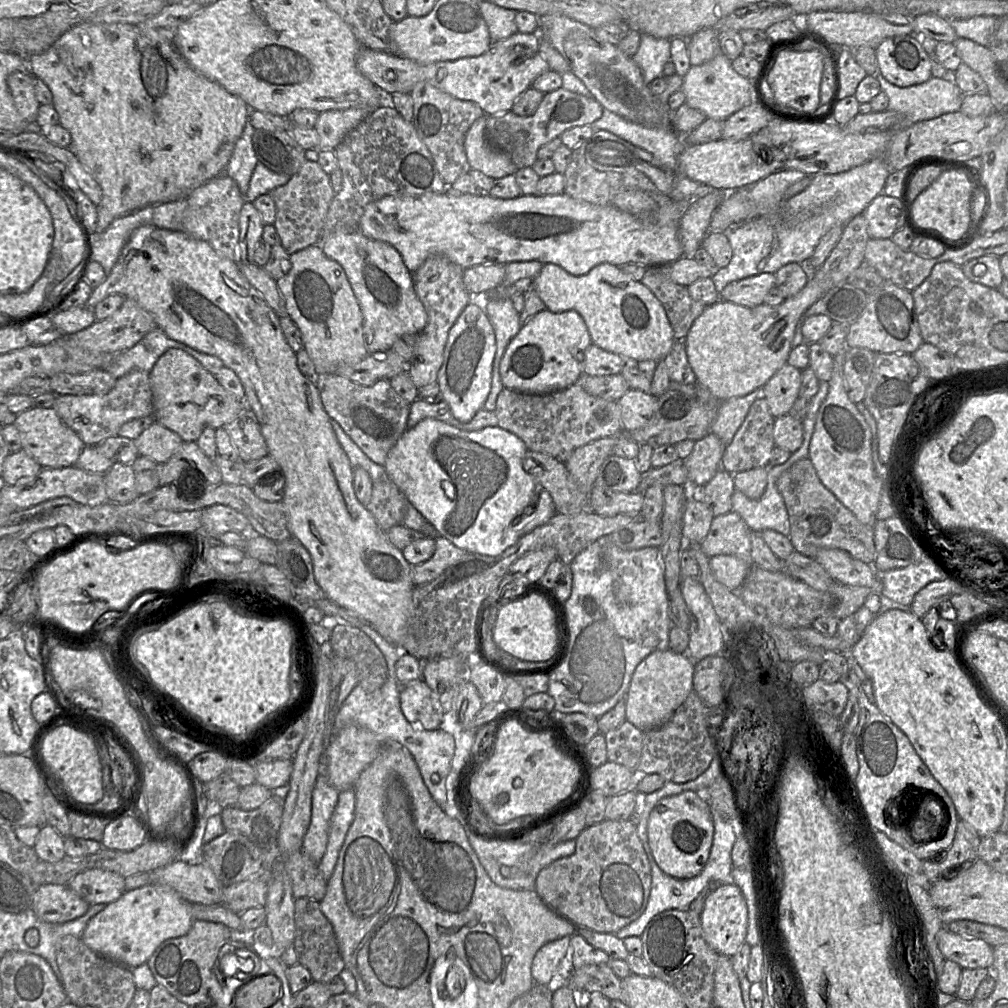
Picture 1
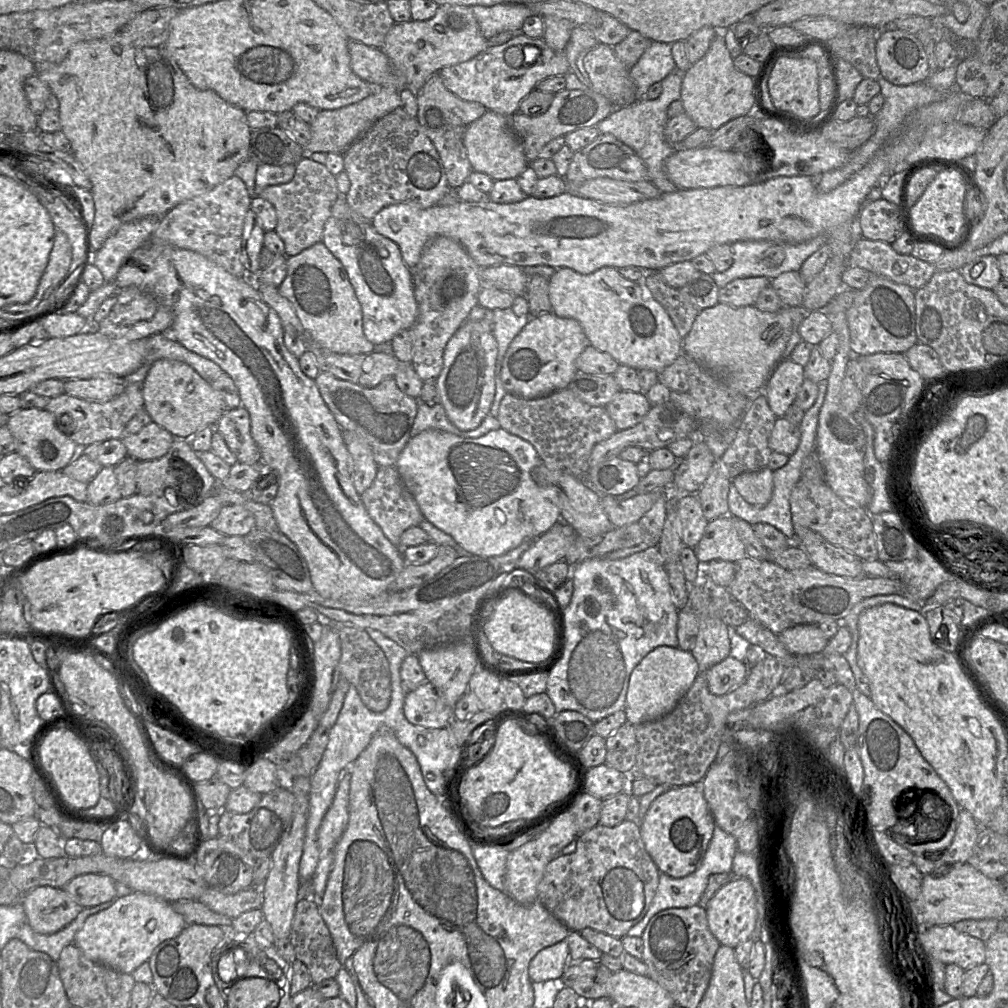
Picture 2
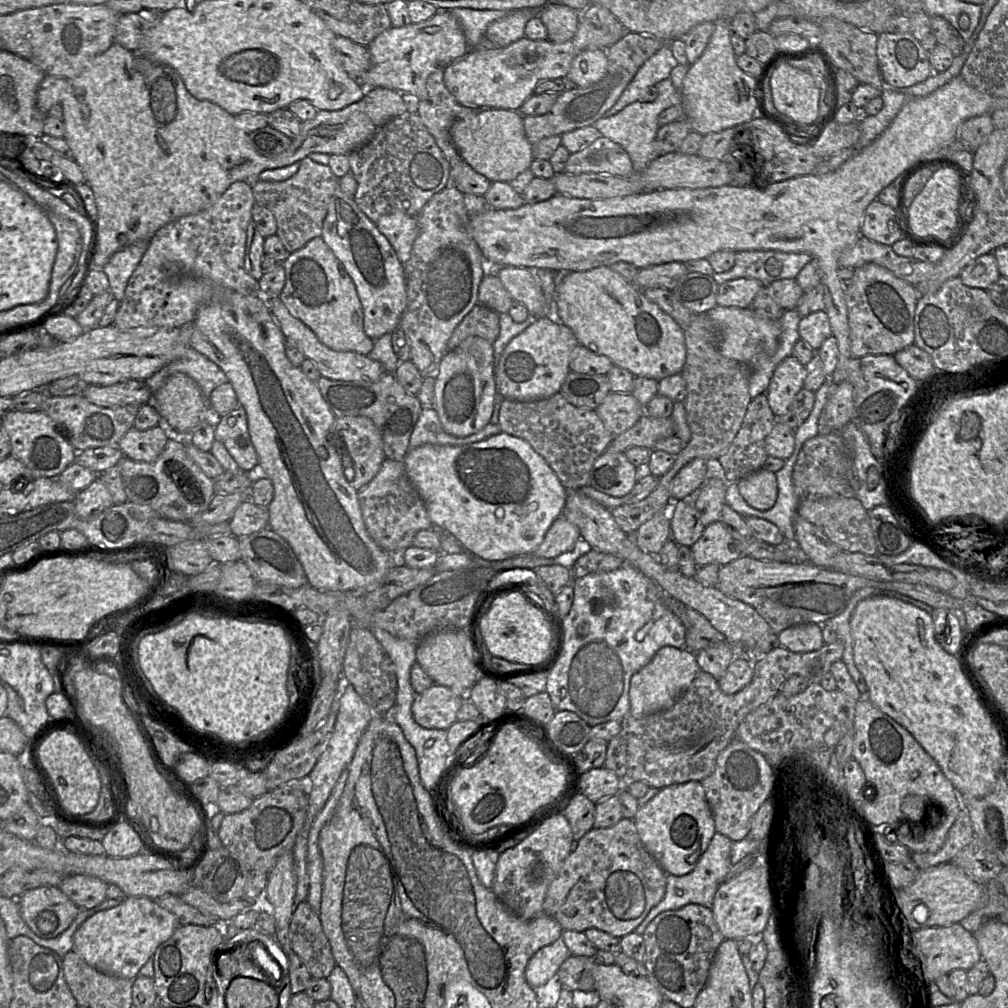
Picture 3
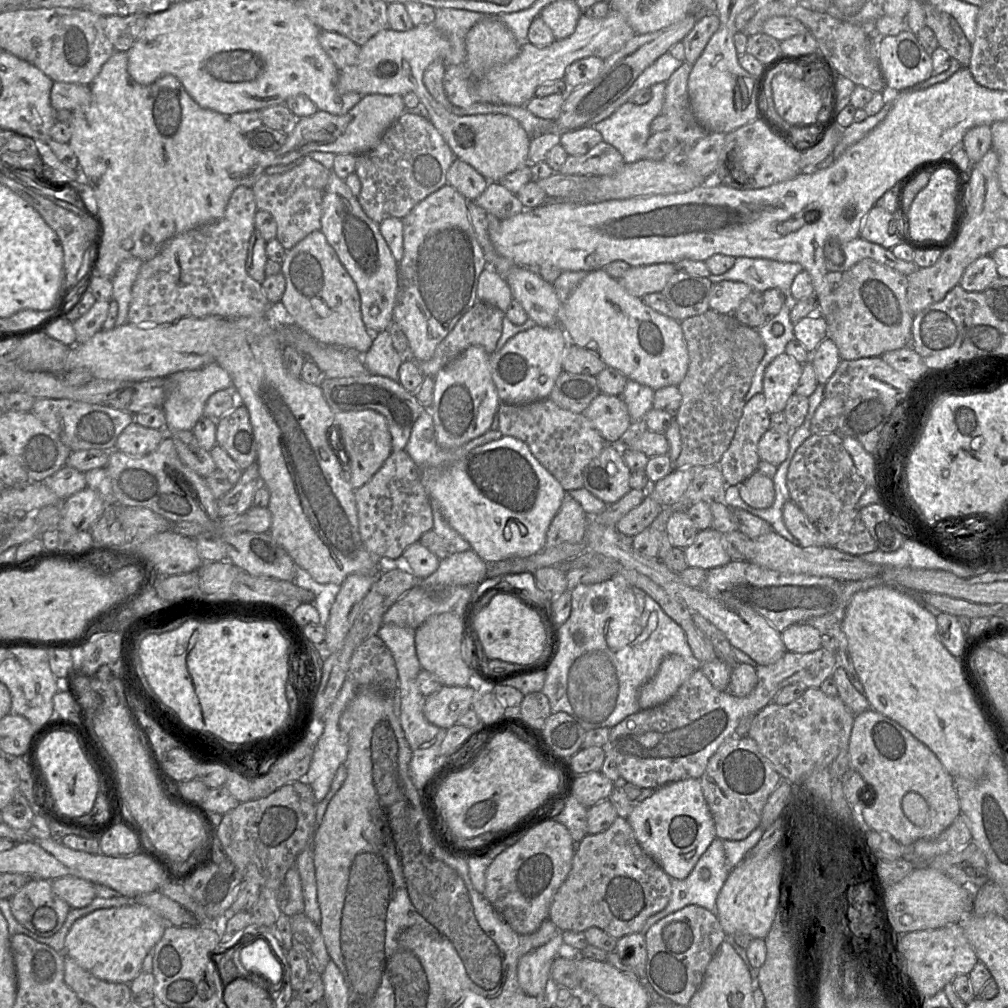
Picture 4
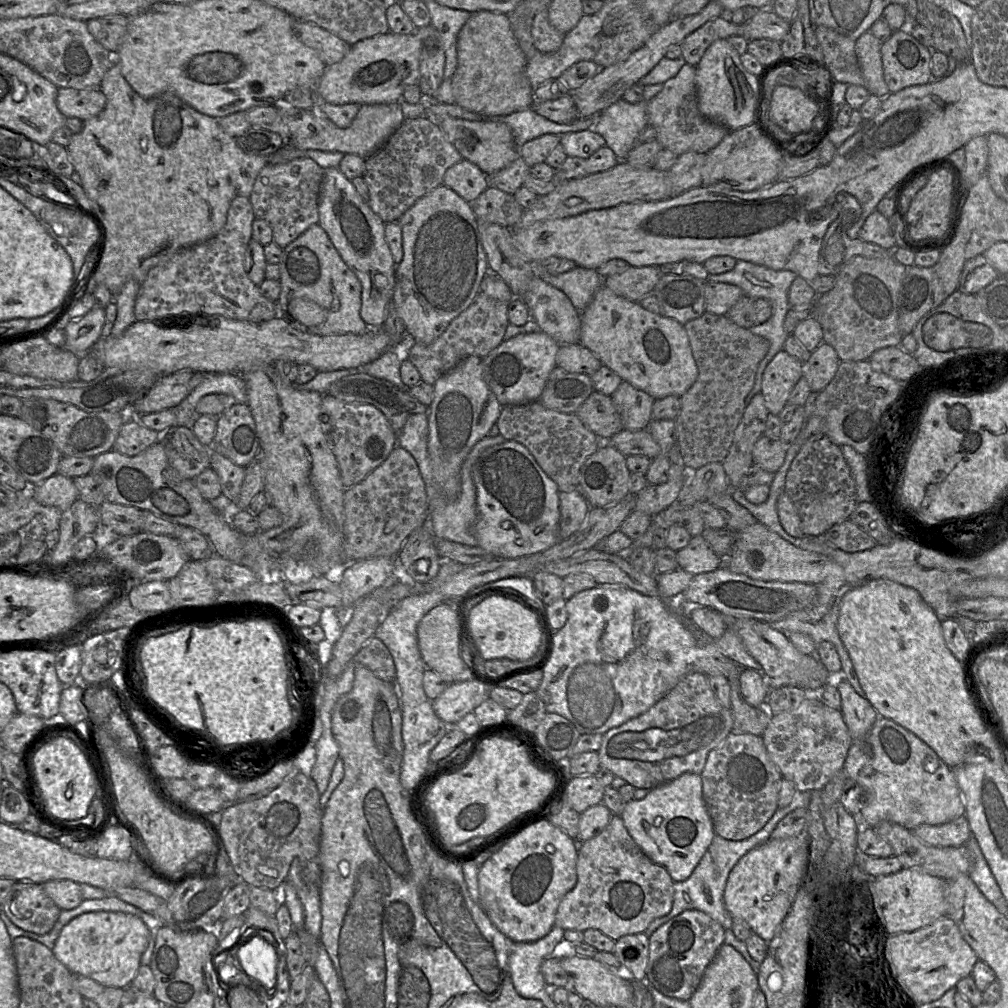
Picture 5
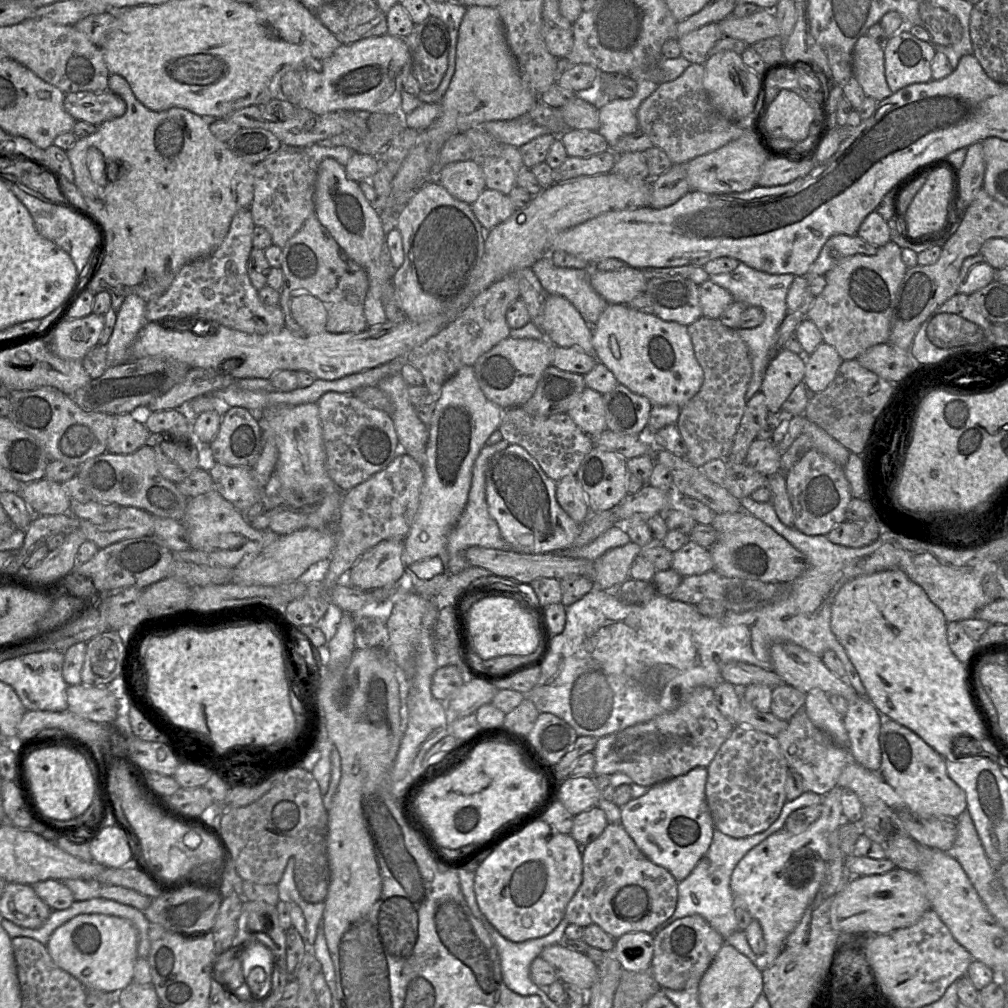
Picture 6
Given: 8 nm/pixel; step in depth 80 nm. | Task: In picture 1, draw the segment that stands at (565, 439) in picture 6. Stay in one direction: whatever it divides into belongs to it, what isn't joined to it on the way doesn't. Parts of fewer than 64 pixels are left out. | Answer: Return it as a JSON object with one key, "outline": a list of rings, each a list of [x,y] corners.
{"outline":[[[577,384],[548,394],[530,394],[504,387],[494,413],[498,426],[519,437],[528,450],[547,454],[563,464],[577,448],[623,430],[618,402],[592,396]]]}

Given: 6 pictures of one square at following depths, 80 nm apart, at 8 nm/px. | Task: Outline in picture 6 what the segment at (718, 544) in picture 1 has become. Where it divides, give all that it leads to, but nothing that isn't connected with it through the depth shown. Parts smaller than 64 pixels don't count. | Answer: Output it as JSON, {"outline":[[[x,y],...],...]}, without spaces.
{"outline":[[[689,540],[673,553],[672,569],[687,577],[714,570],[714,563],[708,549]]]}

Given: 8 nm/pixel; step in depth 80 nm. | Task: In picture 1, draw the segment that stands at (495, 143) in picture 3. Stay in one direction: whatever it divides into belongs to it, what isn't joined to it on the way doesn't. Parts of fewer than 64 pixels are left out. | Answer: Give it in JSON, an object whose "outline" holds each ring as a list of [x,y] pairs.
{"outline":[[[483,115],[473,122],[465,136],[464,148],[471,169],[495,180],[515,174],[518,169],[510,157],[488,142],[486,123],[487,115]]]}

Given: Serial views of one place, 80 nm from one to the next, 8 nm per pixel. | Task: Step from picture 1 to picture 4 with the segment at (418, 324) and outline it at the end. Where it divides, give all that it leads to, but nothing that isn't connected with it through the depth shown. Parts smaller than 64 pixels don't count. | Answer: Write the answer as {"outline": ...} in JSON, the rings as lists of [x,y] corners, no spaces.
{"outline":[[[331,171],[331,174],[329,176],[329,181],[327,184],[326,192],[323,197],[322,202],[322,216],[321,216],[321,231],[325,235],[328,243],[334,248],[335,252],[337,253],[339,260],[349,273],[349,275],[352,277],[352,279],[355,281],[359,294],[361,299],[361,317],[365,324],[365,327],[367,329],[367,332],[373,333],[372,335],[372,341],[374,340],[374,336],[382,331],[387,331],[387,328],[389,327],[390,323],[393,321],[393,311],[394,306],[396,303],[396,297],[398,292],[398,262],[393,257],[393,254],[385,241],[384,237],[382,236],[380,232],[379,224],[374,222],[371,218],[369,218],[364,210],[362,209],[358,198],[354,196],[350,190],[350,188],[346,185],[345,181],[339,178],[333,171]]]}

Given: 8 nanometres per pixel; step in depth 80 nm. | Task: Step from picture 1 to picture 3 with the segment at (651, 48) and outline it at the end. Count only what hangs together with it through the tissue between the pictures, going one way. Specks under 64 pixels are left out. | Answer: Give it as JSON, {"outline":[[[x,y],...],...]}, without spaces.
{"outline":[[[669,44],[662,46],[639,68],[634,78],[625,88],[617,102],[603,115],[609,117],[627,105],[639,100],[644,91],[670,77],[672,69],[678,64],[670,50]]]}

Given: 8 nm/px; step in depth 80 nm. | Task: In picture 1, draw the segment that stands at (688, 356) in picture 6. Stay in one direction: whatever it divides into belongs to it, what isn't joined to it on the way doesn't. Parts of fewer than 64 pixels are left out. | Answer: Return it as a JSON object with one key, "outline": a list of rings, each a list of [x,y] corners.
{"outline":[[[551,263],[543,264],[542,269],[537,276],[535,276],[532,279],[526,278],[526,279],[518,280],[512,287],[506,288],[507,294],[504,294],[505,290],[503,289],[503,293],[497,294],[497,297],[511,297],[512,298],[514,295],[523,294],[529,288],[535,289],[540,299],[544,302],[546,309],[548,309],[549,311],[553,313],[562,313],[562,312],[569,311],[569,310],[577,311],[581,315],[581,317],[584,319],[587,325],[592,343],[608,352],[612,352],[617,355],[620,355],[627,361],[635,361],[635,362],[644,361],[644,360],[655,360],[657,362],[662,361],[667,356],[667,354],[671,351],[672,346],[674,342],[676,341],[676,339],[674,338],[673,329],[670,325],[669,319],[666,315],[666,312],[661,302],[656,298],[656,296],[652,293],[652,291],[648,287],[646,287],[641,281],[637,281],[633,279],[632,276],[623,272],[621,267],[619,266],[616,266],[610,263],[601,263],[593,267],[588,273],[584,275],[573,276],[569,274],[568,272],[566,272],[559,265],[551,264]]]}

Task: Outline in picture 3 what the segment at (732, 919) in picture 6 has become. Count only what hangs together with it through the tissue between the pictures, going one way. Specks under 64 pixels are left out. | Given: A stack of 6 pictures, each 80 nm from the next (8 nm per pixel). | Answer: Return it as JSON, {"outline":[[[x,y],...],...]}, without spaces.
{"outline":[[[715,832],[705,852],[699,858],[695,868],[683,876],[666,874],[666,890],[662,900],[654,906],[645,919],[633,931],[642,935],[646,927],[660,913],[668,910],[677,910],[687,904],[699,904],[708,908],[712,907],[715,893],[721,883],[727,879],[731,866],[738,863],[747,854],[759,848],[759,842],[751,838],[732,841],[727,836]]]}

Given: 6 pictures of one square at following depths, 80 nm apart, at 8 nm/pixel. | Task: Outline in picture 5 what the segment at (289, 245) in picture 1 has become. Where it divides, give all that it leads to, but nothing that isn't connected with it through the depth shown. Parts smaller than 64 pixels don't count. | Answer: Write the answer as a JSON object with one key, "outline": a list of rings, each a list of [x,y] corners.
{"outline":[[[304,157],[282,164],[268,163],[259,172],[250,195],[255,218],[269,223],[273,241],[282,249],[319,222],[318,202],[324,171],[313,159]]]}

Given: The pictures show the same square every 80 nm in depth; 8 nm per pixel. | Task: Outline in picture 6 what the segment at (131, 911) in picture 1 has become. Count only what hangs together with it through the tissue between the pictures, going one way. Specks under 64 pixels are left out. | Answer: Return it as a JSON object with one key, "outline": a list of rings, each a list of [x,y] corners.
{"outline":[[[79,914],[53,932],[46,948],[54,963],[79,980],[86,990],[121,992],[133,981],[138,932],[126,918]]]}

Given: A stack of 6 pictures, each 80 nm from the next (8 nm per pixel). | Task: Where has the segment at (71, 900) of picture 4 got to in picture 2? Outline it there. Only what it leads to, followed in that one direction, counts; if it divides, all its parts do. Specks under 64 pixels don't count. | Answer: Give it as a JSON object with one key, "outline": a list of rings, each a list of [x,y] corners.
{"outline":[[[89,873],[75,877],[63,889],[83,908],[116,898],[116,881],[109,875]]]}

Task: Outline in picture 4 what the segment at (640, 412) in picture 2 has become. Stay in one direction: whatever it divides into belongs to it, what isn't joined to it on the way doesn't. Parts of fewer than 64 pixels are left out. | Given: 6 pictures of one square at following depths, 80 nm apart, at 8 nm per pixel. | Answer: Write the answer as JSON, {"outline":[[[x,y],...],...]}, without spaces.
{"outline":[[[600,393],[584,412],[606,443],[617,444],[633,423],[620,396]]]}

